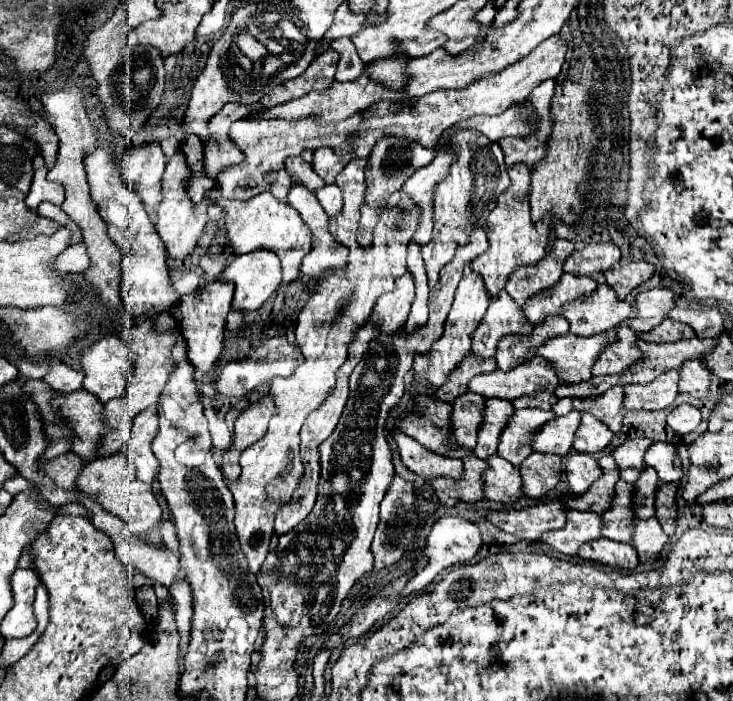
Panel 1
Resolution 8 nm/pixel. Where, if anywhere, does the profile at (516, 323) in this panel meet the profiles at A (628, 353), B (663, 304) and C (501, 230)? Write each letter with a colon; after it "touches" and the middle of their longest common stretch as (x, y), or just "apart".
A: apart
B: apart
C: touches (498, 295)

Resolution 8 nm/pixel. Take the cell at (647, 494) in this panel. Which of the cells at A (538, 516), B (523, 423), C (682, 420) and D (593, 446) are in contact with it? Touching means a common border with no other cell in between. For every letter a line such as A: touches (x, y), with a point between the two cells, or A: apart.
A: apart
B: apart
C: apart
D: apart

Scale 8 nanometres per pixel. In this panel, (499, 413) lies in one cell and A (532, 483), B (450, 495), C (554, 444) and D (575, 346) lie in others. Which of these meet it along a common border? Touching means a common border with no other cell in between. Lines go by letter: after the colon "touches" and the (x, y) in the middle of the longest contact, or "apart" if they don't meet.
A: apart
B: touches (479, 457)
C: apart
D: apart

